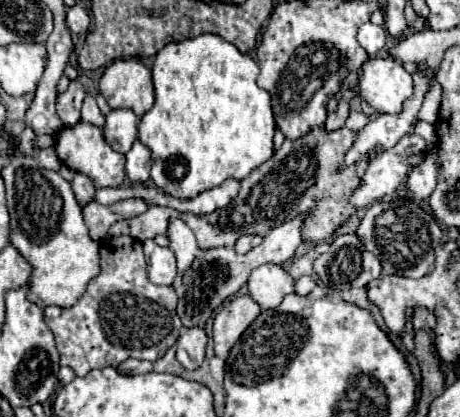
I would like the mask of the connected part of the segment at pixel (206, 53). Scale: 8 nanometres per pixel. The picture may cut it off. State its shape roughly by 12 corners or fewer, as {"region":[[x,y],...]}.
{"region":[[169,43],[141,117],[151,179],[191,199],[273,155],[259,65]]}

